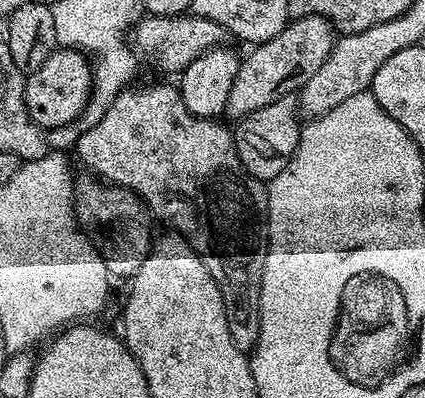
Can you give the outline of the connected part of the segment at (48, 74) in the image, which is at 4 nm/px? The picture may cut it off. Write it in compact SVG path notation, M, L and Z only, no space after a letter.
M55 48L39 70L29 71L24 100L28 116L43 131L49 132L68 125L82 114L92 89L92 62L87 55L65 48Z

